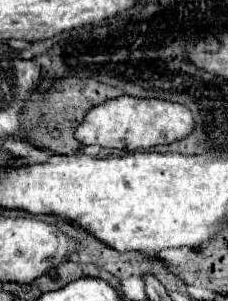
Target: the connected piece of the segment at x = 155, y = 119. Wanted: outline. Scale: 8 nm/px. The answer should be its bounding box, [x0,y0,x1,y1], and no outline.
[74,96,194,152]

